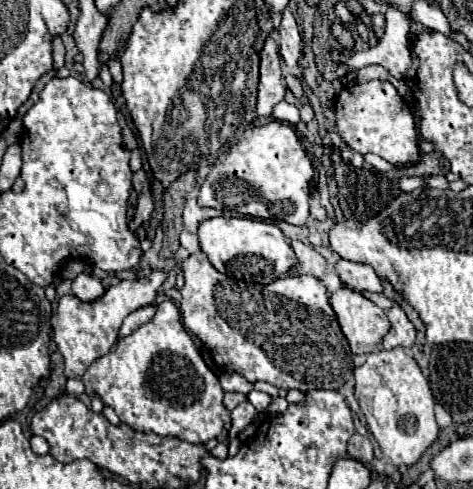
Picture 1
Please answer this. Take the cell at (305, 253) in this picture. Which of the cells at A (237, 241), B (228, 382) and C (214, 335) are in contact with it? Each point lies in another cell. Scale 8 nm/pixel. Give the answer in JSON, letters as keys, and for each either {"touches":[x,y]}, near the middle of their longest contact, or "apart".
{"A":{"touches":[296,257]},"B":"apart","C":{"touches":[305,274]}}

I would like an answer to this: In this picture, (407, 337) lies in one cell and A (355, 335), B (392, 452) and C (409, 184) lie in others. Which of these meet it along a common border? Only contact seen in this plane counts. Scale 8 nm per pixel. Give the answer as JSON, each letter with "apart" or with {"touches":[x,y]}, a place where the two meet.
{"A":{"touches":[389,327]},"B":{"touches":[395,347]},"C":"apart"}

